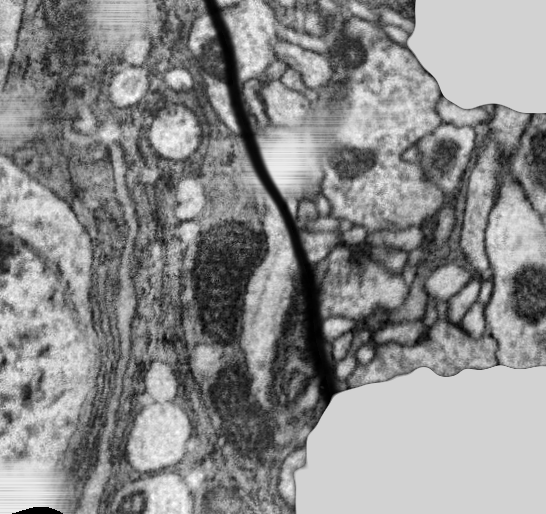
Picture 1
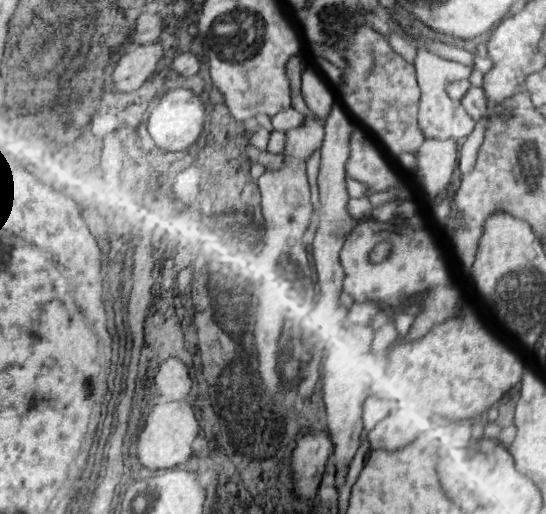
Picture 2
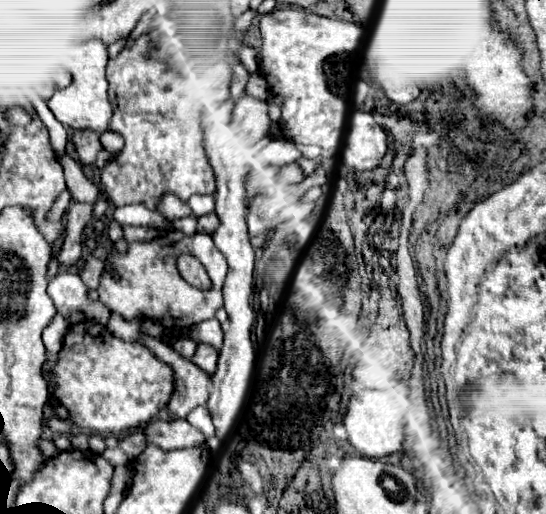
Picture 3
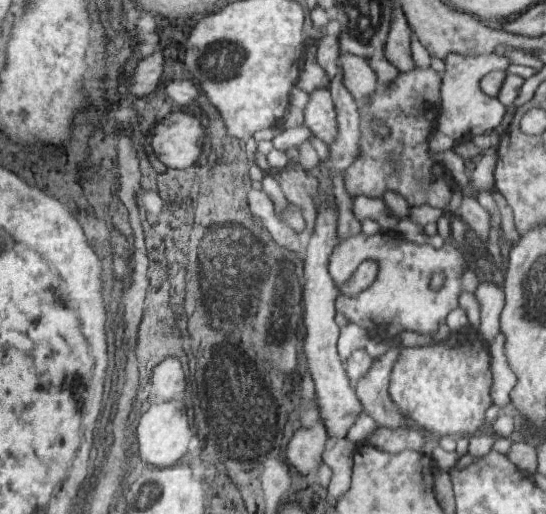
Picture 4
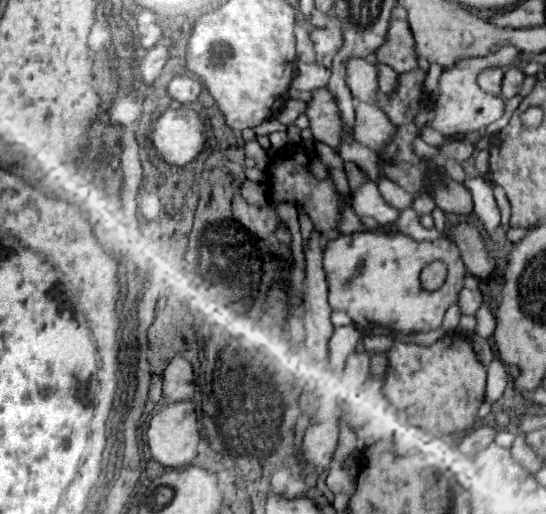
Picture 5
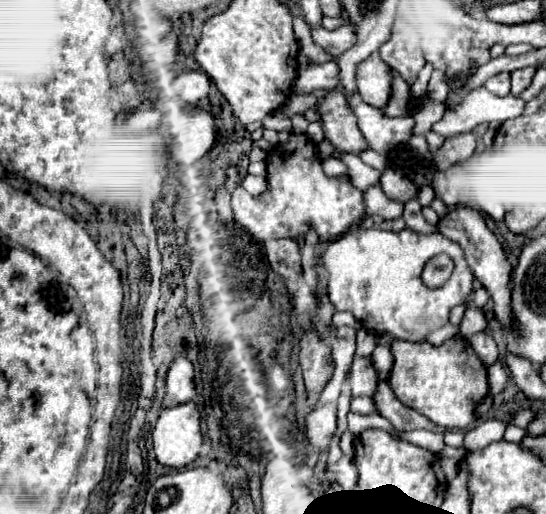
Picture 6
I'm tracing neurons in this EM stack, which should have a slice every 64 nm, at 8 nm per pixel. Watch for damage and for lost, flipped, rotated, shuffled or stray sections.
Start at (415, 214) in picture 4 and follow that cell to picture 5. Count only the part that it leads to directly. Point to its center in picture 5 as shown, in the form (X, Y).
(424, 204)

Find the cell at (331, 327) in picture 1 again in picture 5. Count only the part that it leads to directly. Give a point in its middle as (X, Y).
(344, 340)

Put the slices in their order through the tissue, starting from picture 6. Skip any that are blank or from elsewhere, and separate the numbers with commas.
6, 5, 4, 3, 2, 1

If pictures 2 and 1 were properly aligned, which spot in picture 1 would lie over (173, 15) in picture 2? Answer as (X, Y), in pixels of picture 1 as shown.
(168, 35)

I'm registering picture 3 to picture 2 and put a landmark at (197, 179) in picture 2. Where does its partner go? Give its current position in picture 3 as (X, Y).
(346, 197)

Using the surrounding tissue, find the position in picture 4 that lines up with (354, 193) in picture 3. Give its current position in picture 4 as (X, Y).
(181, 190)

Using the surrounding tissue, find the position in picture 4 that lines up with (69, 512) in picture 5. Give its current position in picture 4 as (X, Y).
(64, 508)

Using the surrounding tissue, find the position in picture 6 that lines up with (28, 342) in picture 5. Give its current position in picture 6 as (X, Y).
(26, 345)

